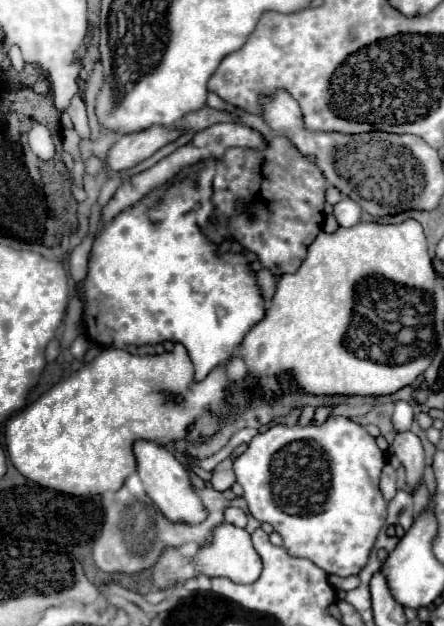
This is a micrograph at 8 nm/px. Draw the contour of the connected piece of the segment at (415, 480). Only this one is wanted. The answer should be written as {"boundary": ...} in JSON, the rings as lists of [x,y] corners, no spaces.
{"boundary":[[[397,432],[393,440],[393,452],[407,470],[407,484],[419,486],[425,468],[425,452],[419,436],[413,432]]]}

